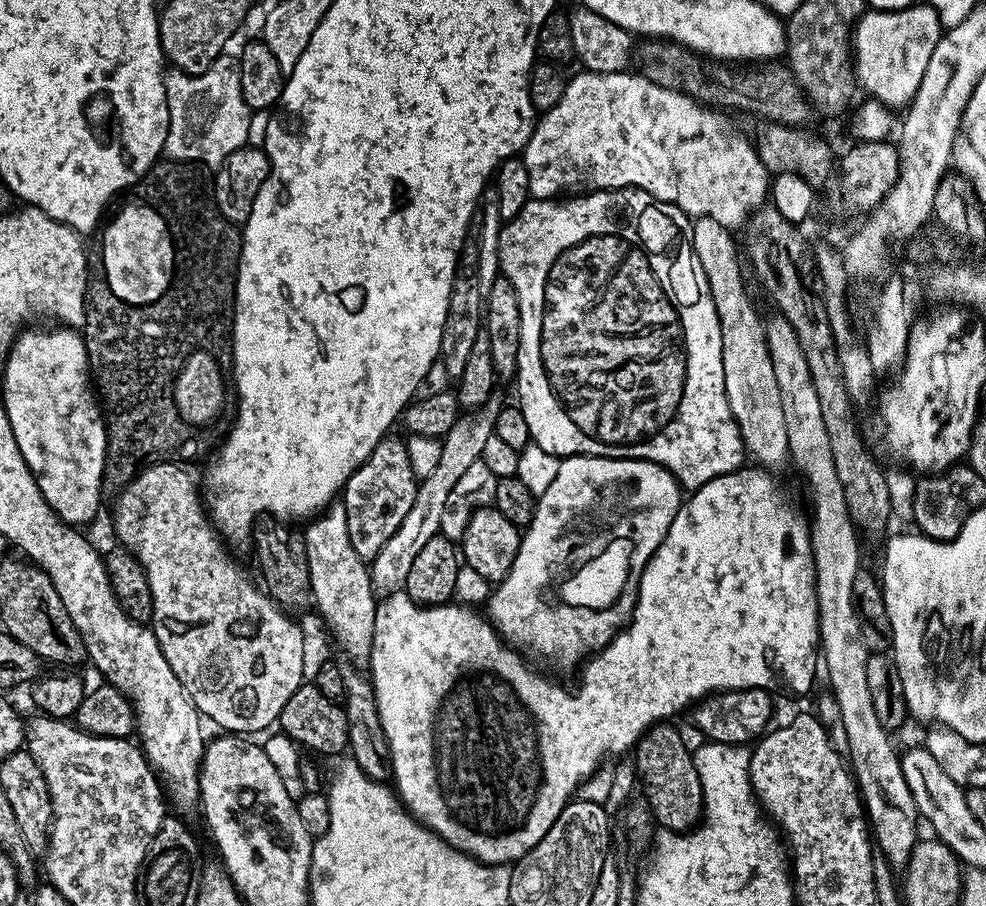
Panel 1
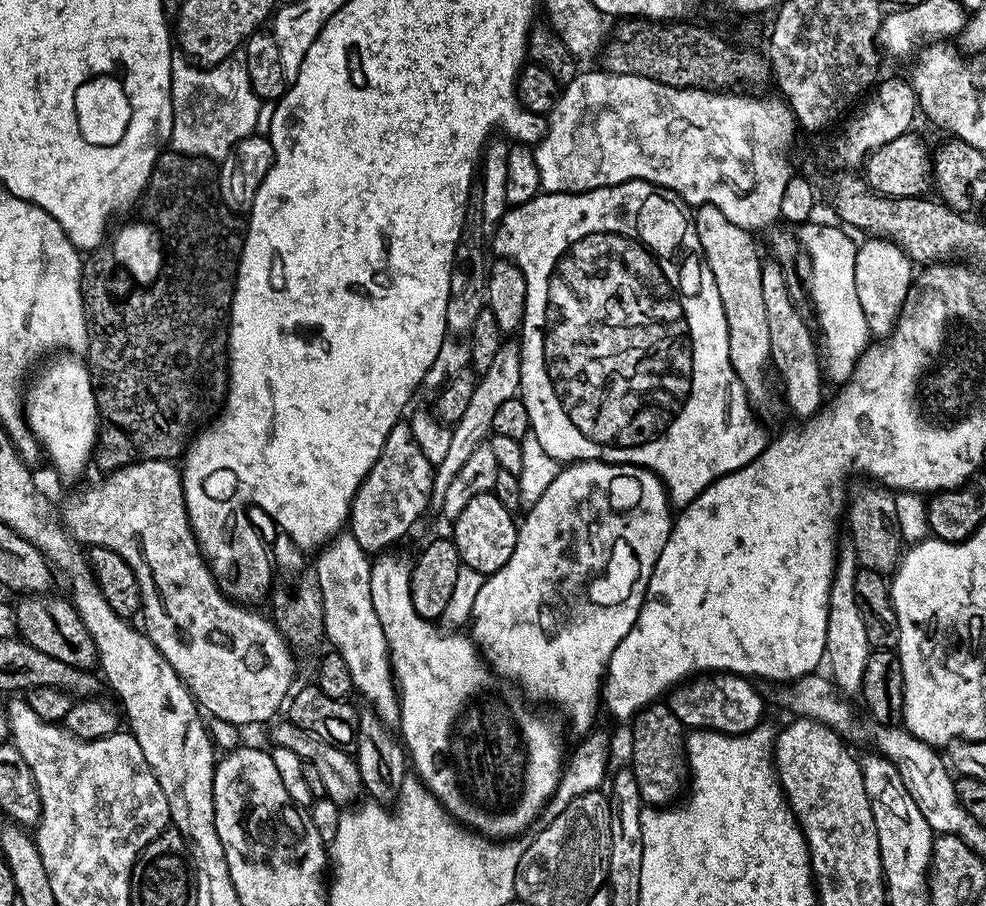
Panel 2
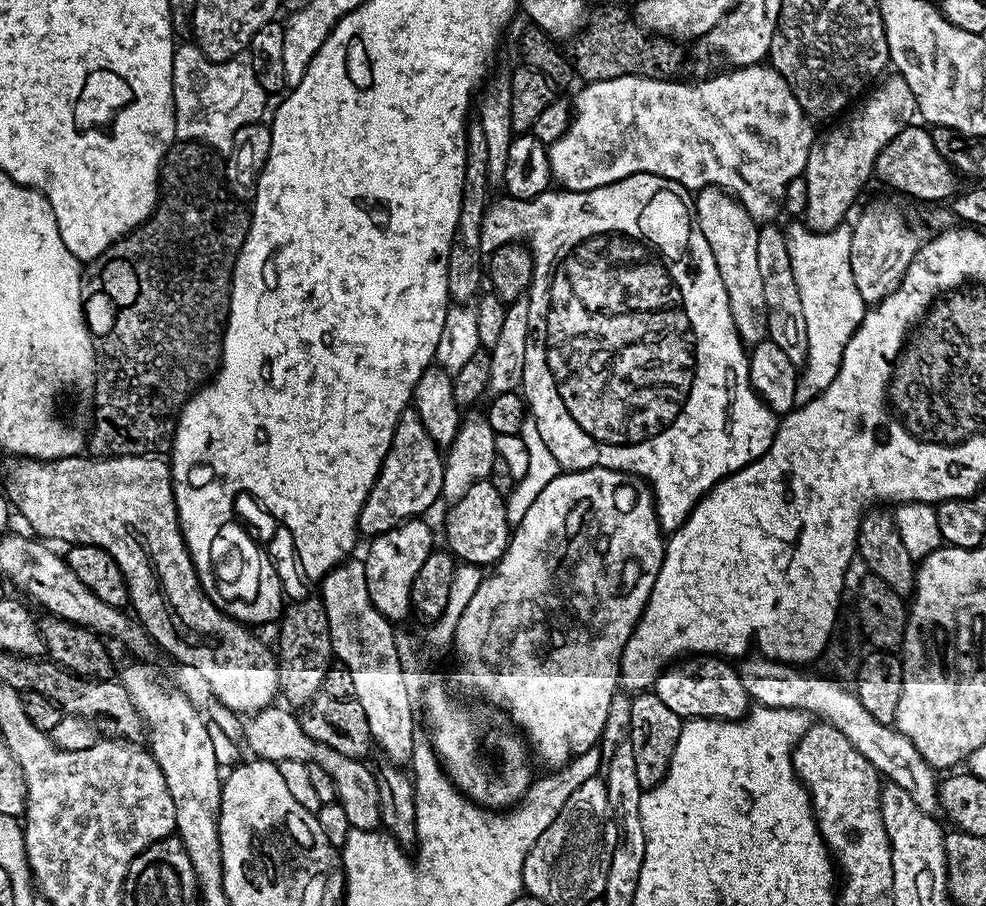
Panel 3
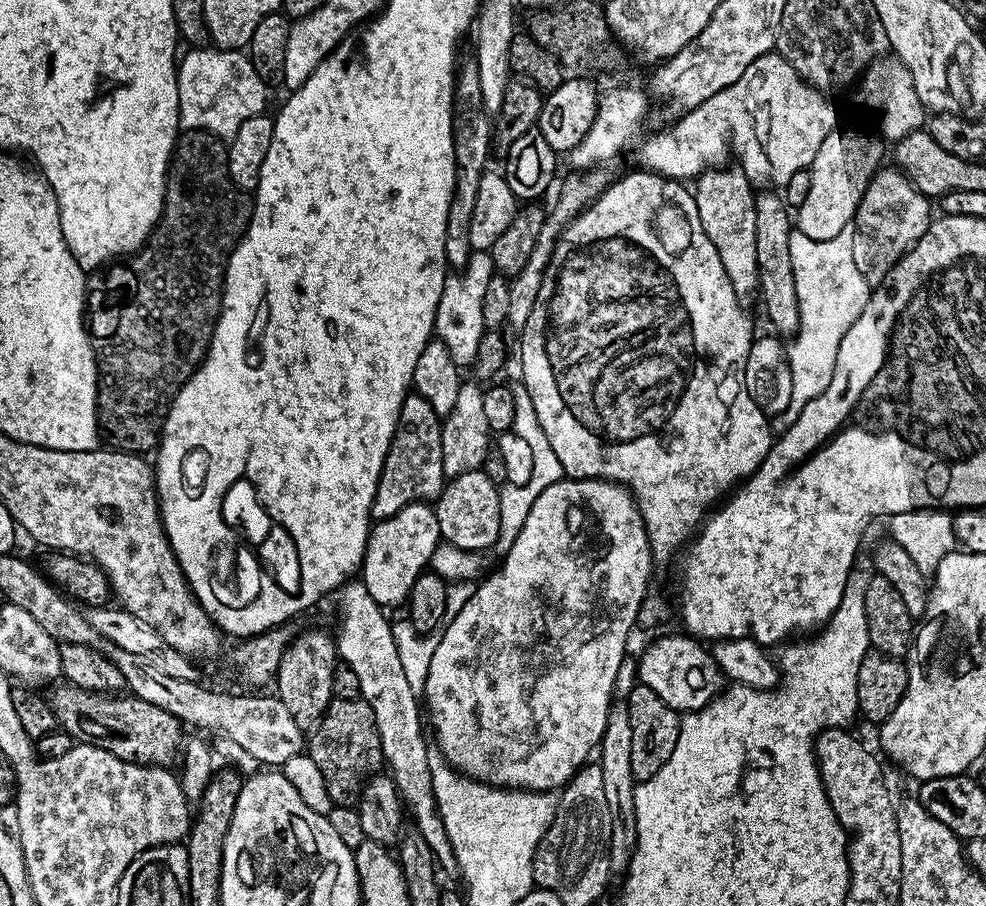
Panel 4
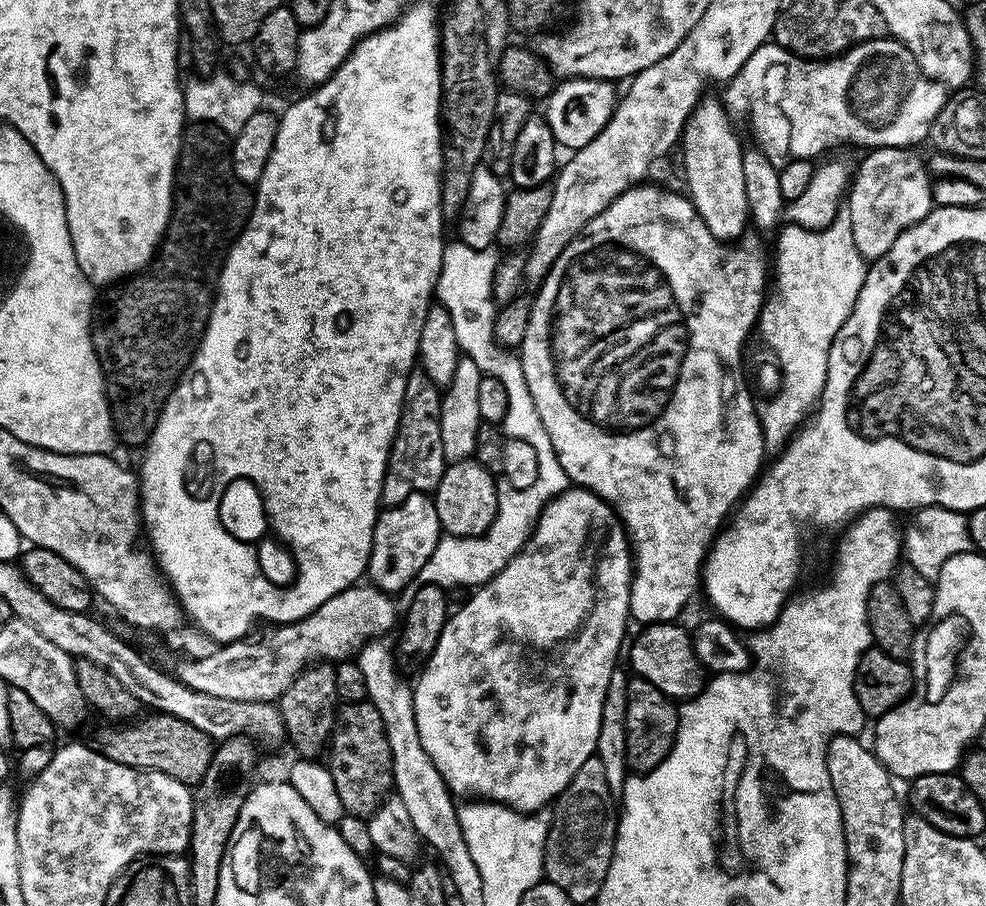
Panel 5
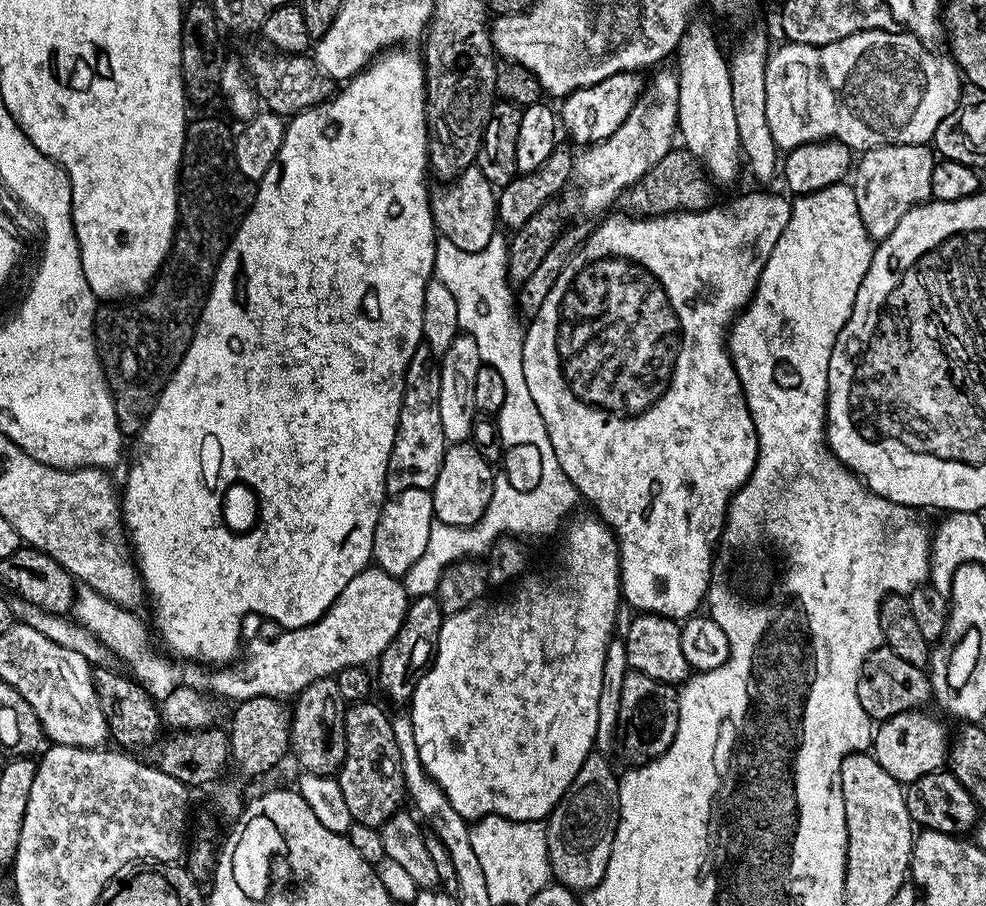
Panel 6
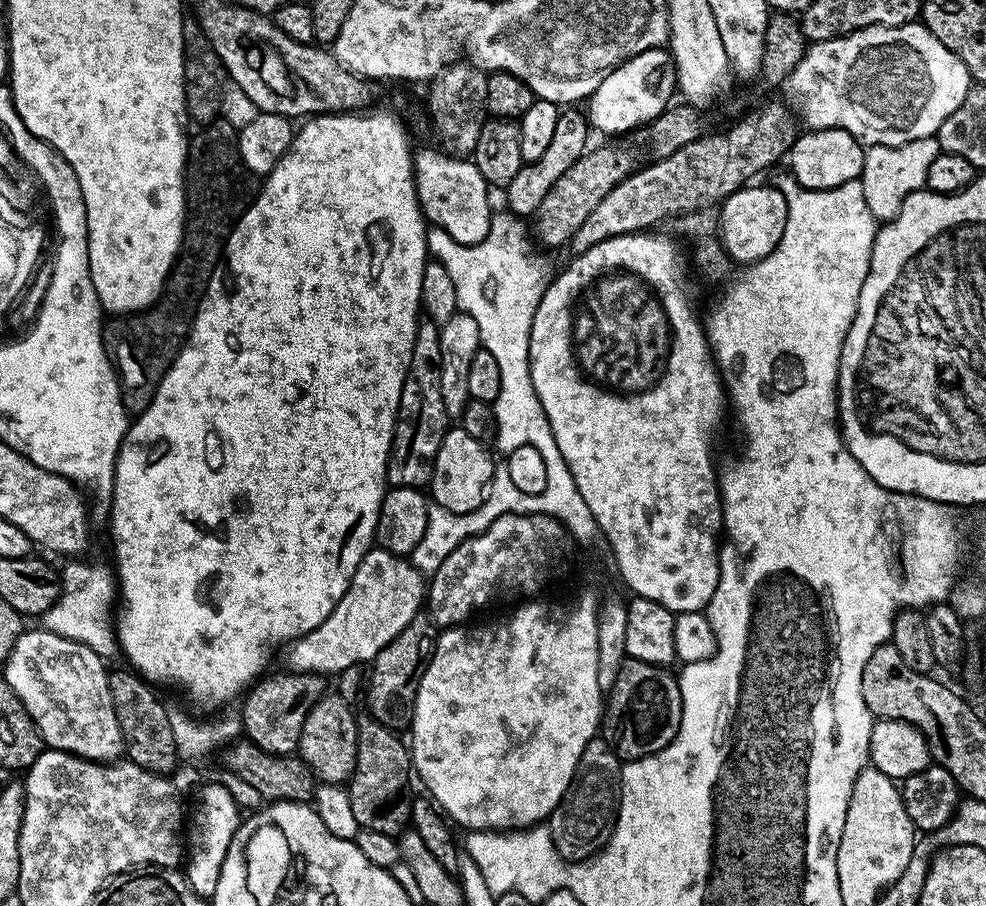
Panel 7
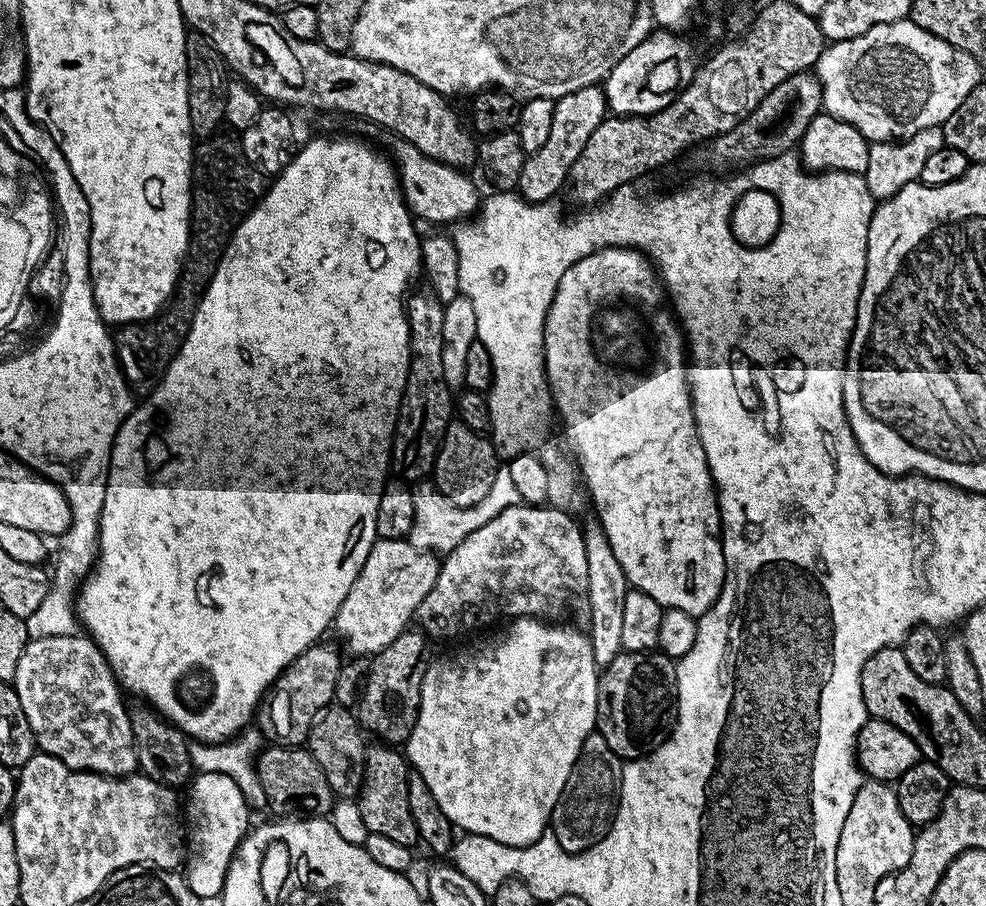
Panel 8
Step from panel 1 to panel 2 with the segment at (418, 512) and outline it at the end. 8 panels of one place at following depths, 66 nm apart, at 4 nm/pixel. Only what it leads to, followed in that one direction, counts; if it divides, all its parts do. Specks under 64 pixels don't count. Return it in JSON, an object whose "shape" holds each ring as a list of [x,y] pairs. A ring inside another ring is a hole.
{"shape":[[[512,338],[505,339],[500,345],[498,354],[494,354],[494,363],[490,365],[490,370],[479,375],[474,394],[471,395],[461,420],[451,425],[450,450],[446,454],[446,458],[442,458],[442,462],[435,465],[434,468],[433,497],[442,498],[446,494],[450,482],[454,482],[454,474],[458,474],[458,470],[462,470],[462,466],[466,464],[466,458],[470,458],[470,454],[474,454],[476,447],[489,439],[494,414],[498,410],[498,406],[502,406],[502,402],[510,402],[510,398],[519,396],[521,378],[522,366],[520,365],[519,343]]]}

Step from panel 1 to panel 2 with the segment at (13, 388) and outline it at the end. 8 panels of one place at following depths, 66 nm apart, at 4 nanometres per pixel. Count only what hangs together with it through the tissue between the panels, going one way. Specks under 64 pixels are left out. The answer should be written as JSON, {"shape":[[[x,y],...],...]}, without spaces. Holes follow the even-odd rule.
{"shape":[[[53,355],[47,361],[49,364],[35,373],[36,381],[27,385],[24,415],[28,431],[36,437],[37,445],[48,451],[53,466],[64,476],[80,476],[84,463],[93,459],[98,439],[96,390],[92,386],[92,373],[87,363],[76,357],[79,355],[60,355],[64,356]]]}

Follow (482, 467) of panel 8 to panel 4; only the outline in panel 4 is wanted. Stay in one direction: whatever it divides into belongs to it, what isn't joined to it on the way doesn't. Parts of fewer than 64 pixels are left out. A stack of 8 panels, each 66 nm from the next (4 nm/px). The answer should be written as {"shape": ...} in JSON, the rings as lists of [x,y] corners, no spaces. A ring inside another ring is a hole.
{"shape":[[[483,470],[451,477],[434,501],[441,541],[479,554],[486,553],[487,548],[495,549],[499,537],[499,496],[500,488]]]}

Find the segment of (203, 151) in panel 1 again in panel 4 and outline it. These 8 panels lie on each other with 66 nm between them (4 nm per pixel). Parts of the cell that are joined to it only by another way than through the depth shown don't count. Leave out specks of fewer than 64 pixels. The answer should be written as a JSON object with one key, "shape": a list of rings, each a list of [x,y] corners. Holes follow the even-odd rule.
{"shape":[[[215,46],[193,48],[196,49],[181,55],[177,65],[180,127],[185,131],[206,129],[230,142],[248,118],[261,115],[267,109],[268,86],[254,70],[247,53]]]}

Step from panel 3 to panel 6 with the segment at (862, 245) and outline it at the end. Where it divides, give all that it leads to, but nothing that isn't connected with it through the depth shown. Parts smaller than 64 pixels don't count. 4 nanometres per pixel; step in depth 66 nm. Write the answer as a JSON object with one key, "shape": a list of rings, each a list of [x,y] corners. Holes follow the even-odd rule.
{"shape":[[[877,144],[861,156],[864,157],[859,157],[856,176],[854,172],[852,178],[855,202],[868,235],[881,240],[893,232],[904,214],[931,197],[929,178],[934,174],[938,156],[928,144]]]}

